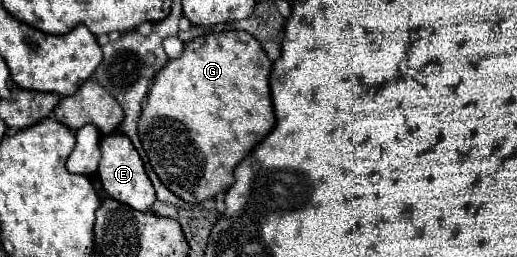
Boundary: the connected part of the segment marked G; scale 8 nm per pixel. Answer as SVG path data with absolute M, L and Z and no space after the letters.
M222 31L188 41L182 55L168 59L168 63L156 73L148 91L146 109L142 109L138 119L138 131L150 165L172 193L188 203L200 203L228 189L234 167L268 135L274 125L268 85L270 67L272 61L250 33Z

